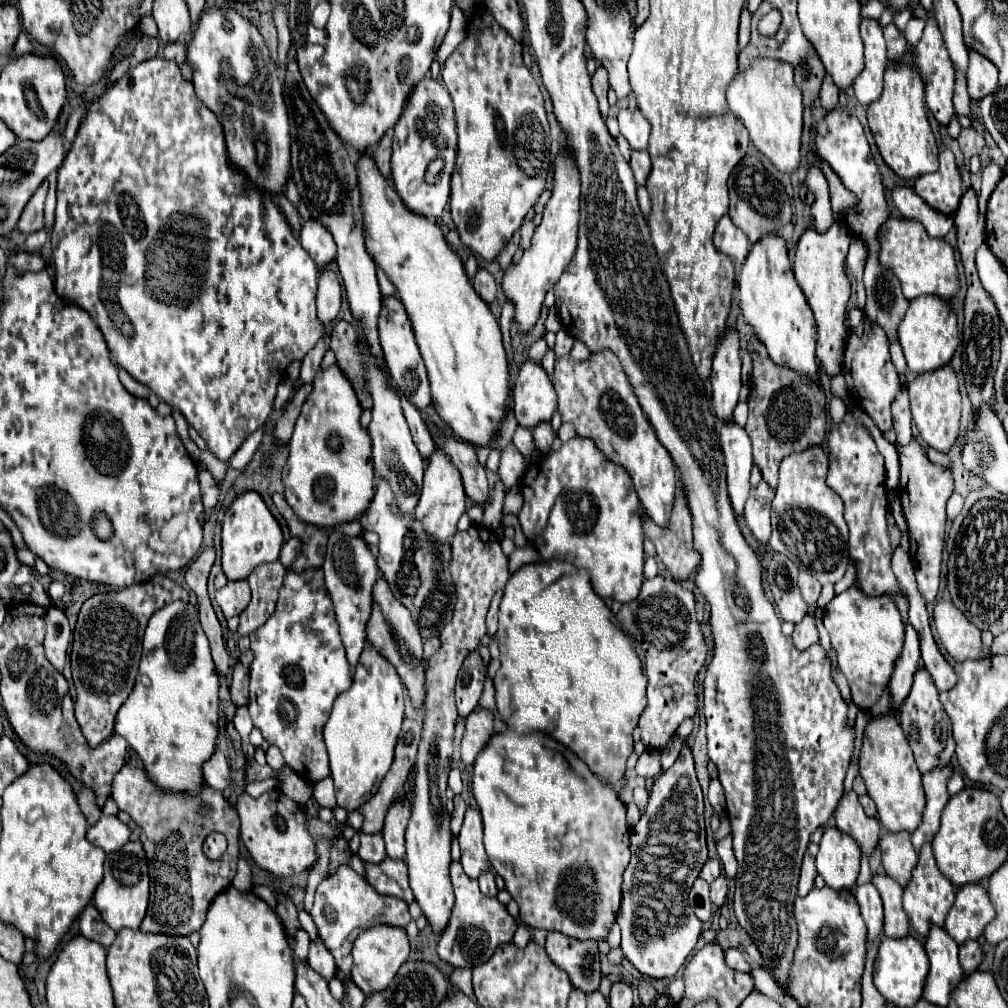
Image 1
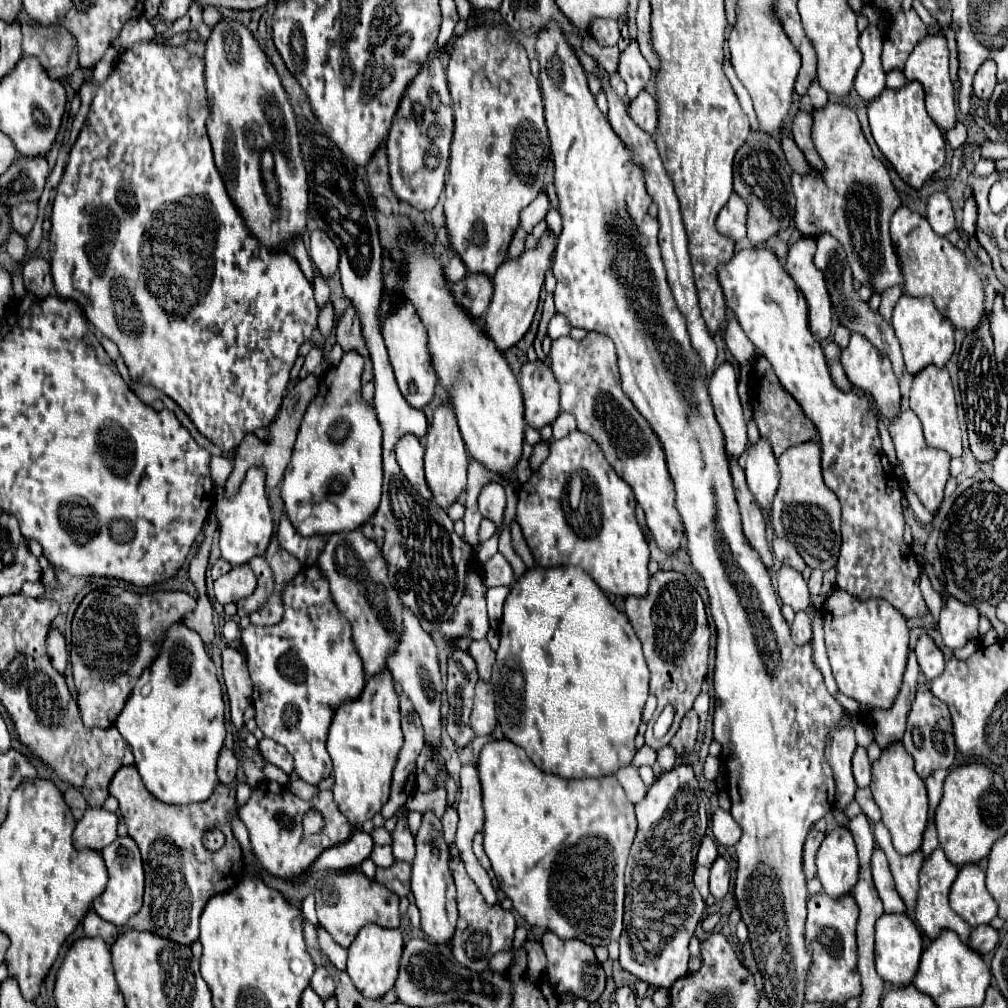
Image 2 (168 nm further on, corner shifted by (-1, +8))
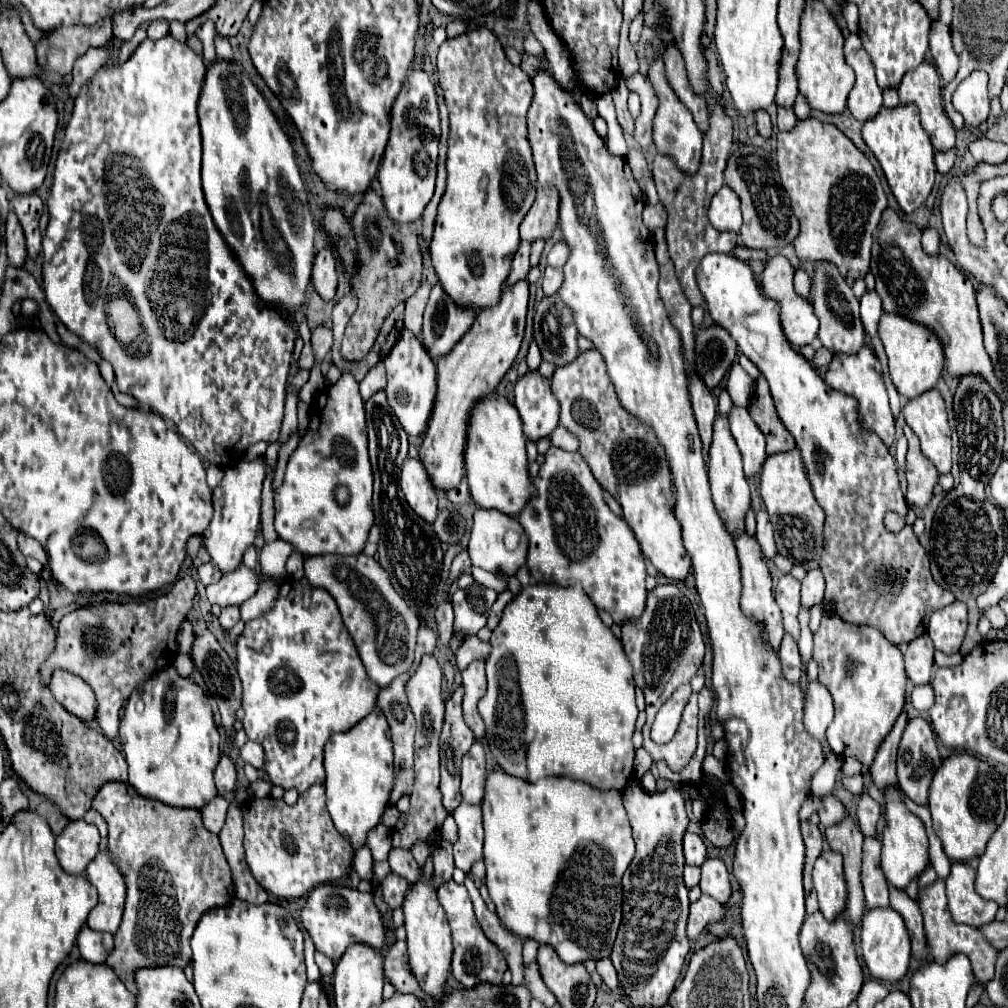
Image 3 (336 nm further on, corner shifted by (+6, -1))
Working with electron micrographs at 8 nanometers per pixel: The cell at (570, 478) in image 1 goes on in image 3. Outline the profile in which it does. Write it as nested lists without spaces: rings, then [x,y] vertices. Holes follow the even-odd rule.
[[[550,446],[546,452],[546,460],[540,466],[540,472],[532,480],[532,484],[536,488],[536,496],[532,496],[530,502],[526,502],[524,510],[516,516],[516,520],[520,522],[520,526],[524,526],[524,532],[528,534],[530,546],[526,566],[532,578],[536,582],[552,582],[560,586],[570,586],[578,582],[584,588],[584,592],[592,598],[596,608],[608,610],[614,622],[618,624],[638,618],[644,612],[648,594],[644,588],[644,554],[630,526],[608,508],[604,500],[604,490],[592,476],[590,466],[584,462],[580,452],[566,452],[556,446]]]

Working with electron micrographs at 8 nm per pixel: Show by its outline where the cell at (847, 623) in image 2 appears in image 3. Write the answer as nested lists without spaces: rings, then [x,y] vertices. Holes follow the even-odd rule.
[[[836,612],[824,614],[814,634],[814,662],[820,670],[820,682],[834,698],[836,718],[828,728],[832,752],[854,756],[870,766],[882,738],[892,730],[906,702],[904,656],[878,630],[870,626],[852,626]]]

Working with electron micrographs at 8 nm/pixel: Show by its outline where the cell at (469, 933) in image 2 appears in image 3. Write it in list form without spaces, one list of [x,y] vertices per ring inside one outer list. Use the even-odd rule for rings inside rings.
[[[454,880],[444,882],[438,888],[438,900],[448,916],[450,928],[452,928],[452,942],[454,942],[454,956],[452,956],[452,974],[458,982],[464,984],[464,988],[472,988],[480,982],[500,984],[502,976],[506,972],[506,960],[500,954],[500,948],[482,932],[480,924],[476,922],[472,902],[468,898],[468,892],[462,884],[456,884]]]

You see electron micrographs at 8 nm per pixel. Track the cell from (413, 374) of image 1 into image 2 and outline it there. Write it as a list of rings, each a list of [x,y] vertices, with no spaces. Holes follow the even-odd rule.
[[[403,301],[397,309],[393,309],[387,315],[387,319],[383,323],[383,339],[385,339],[385,347],[389,353],[389,361],[393,365],[401,395],[405,397],[405,401],[411,407],[423,409],[433,399],[435,385],[437,385],[437,373],[433,369],[433,359],[431,359],[431,353],[427,347],[427,329],[423,327],[423,323],[411,303]]]

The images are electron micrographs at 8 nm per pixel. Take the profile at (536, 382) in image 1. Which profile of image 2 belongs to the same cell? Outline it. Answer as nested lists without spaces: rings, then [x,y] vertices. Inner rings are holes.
[[[527,361],[519,373],[519,385],[525,399],[525,421],[533,429],[551,425],[561,413],[559,383],[543,361]]]

